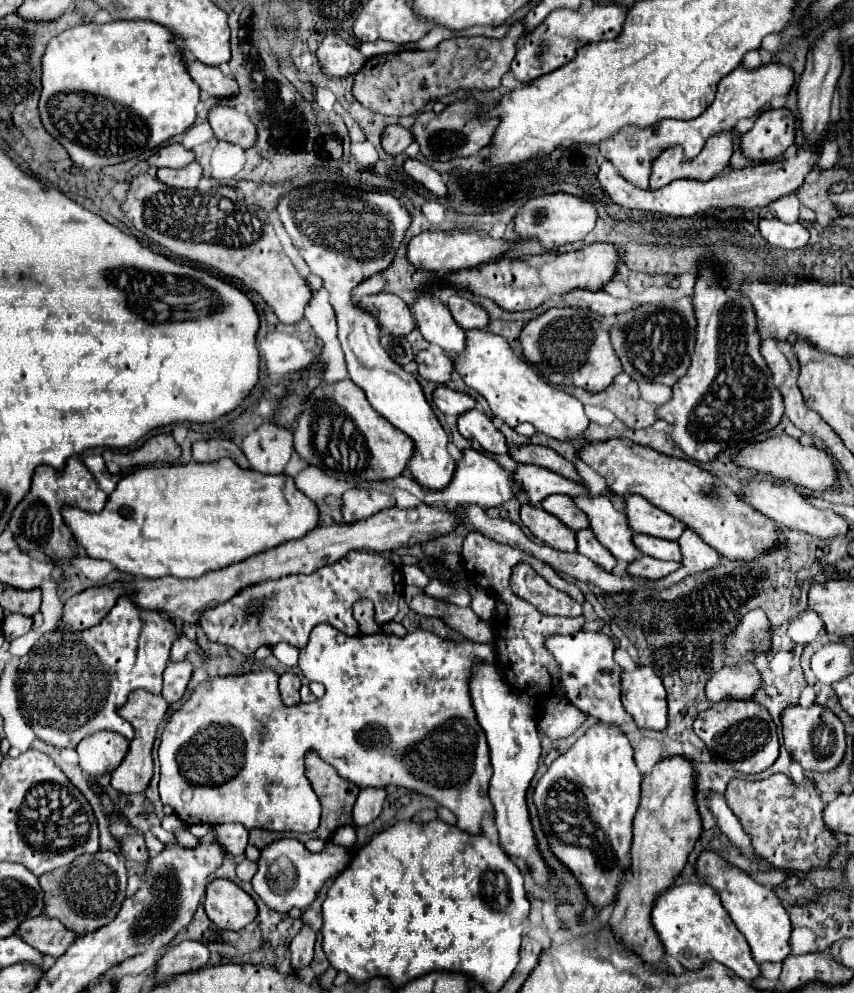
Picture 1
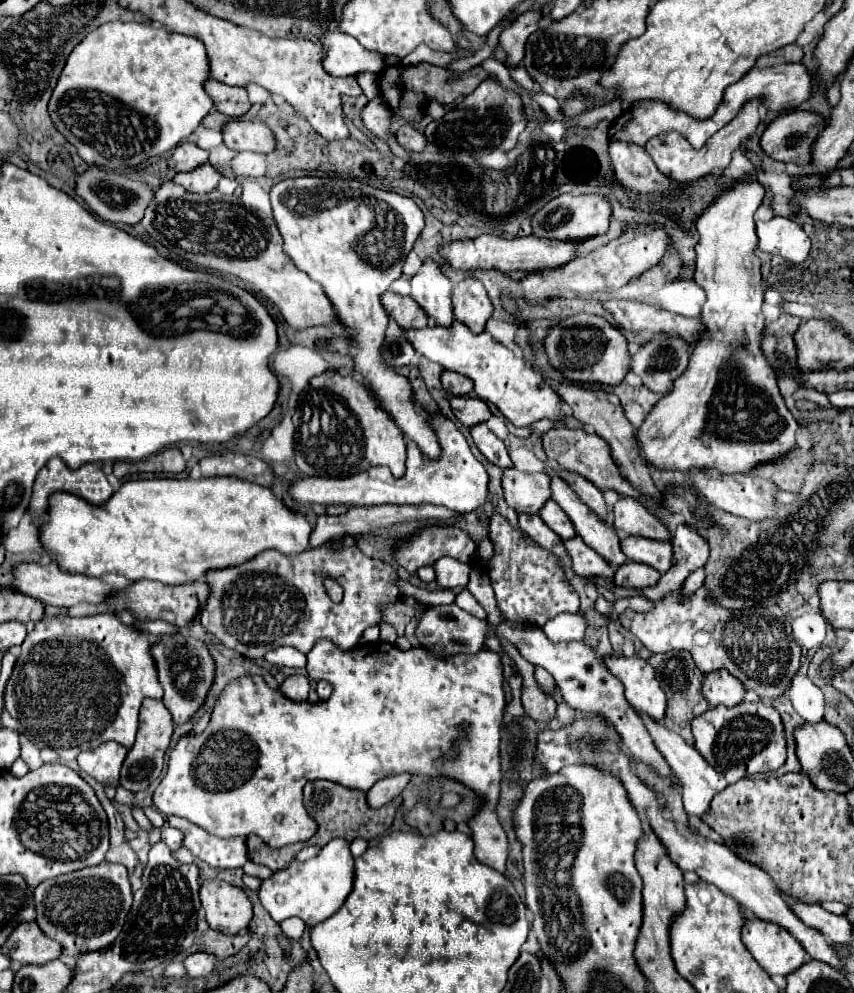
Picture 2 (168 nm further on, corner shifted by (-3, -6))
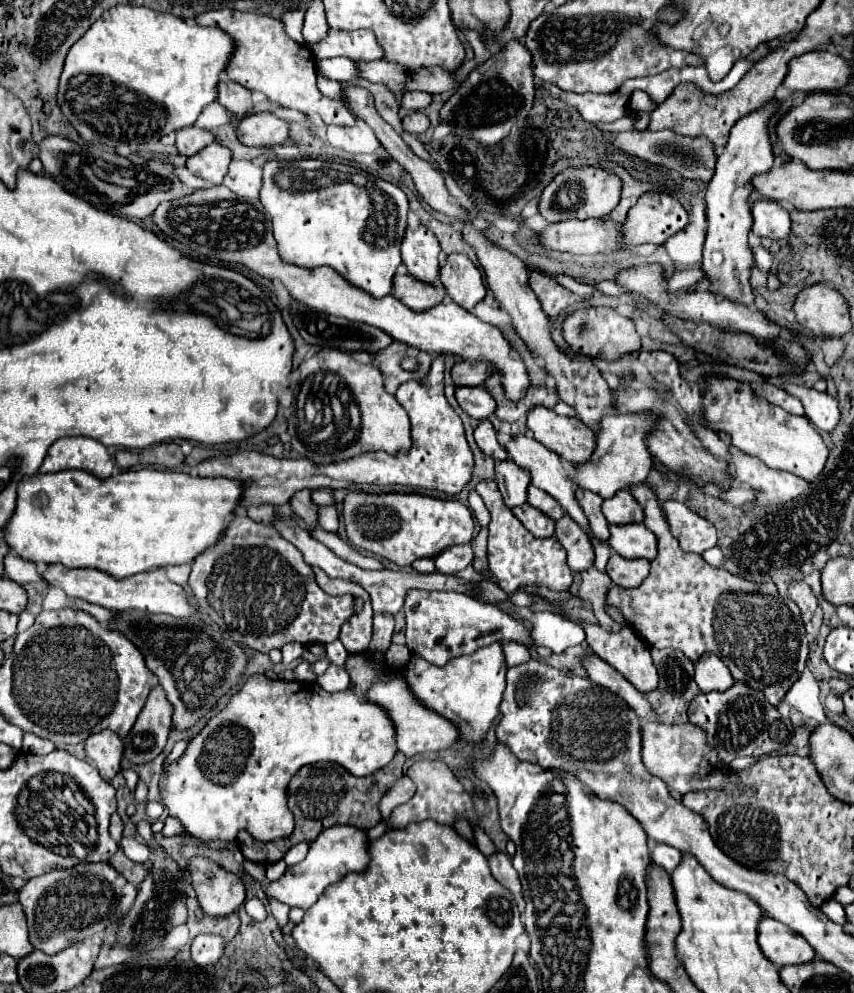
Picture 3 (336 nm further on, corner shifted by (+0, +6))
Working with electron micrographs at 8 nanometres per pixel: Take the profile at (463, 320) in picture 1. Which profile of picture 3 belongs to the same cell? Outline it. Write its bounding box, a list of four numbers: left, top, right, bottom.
[439,254,485,310]

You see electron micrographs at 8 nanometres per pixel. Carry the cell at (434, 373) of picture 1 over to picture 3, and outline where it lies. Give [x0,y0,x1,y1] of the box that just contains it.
[451,362,487,386]

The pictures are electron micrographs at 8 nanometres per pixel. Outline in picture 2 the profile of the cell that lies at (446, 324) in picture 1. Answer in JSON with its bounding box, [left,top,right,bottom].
[412,258,454,326]

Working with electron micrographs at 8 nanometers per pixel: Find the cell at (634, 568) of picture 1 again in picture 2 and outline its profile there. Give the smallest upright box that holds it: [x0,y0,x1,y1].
[614,562,660,588]

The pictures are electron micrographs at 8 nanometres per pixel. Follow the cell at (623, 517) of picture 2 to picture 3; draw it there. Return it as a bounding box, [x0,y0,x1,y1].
[603,490,645,525]

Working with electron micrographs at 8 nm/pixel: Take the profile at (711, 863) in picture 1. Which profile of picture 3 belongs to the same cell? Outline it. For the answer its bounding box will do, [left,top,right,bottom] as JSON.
[759,918,815,968]

